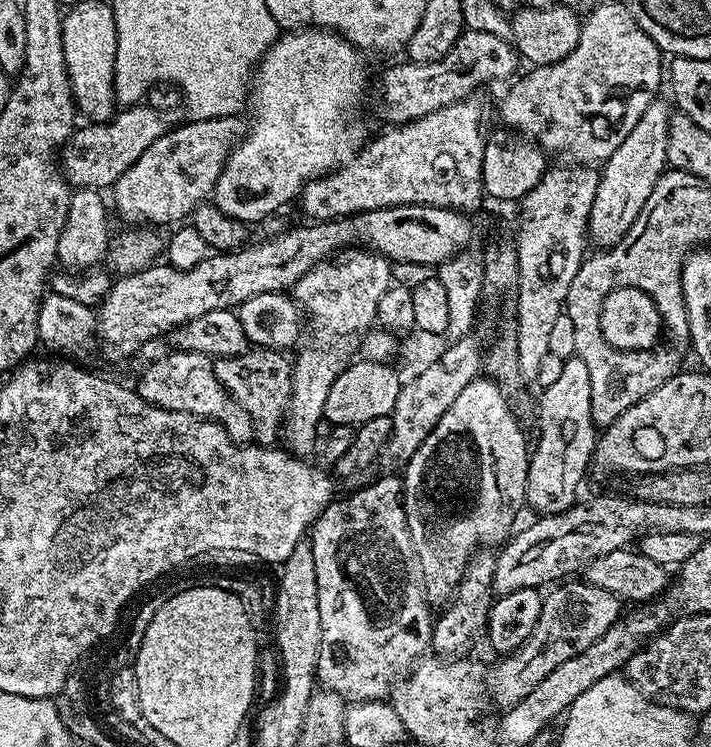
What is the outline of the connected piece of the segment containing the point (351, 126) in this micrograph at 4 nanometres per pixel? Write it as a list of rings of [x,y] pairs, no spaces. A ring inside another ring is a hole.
[[[302,28],[299,30],[288,30],[283,34],[277,35],[275,42],[265,52],[264,57],[255,69],[254,79],[250,84],[250,108],[252,104],[253,124],[249,123],[247,125],[244,139],[228,155],[226,166],[216,183],[214,203],[218,206],[218,210],[222,210],[222,214],[230,214],[230,218],[238,218],[249,226],[255,225],[255,220],[267,221],[269,217],[276,214],[279,208],[286,207],[291,200],[293,203],[299,197],[300,191],[302,191],[308,181],[316,180],[319,176],[326,176],[330,172],[335,172],[347,160],[352,160],[356,157],[357,152],[365,147],[366,144],[364,128],[356,121],[356,104],[361,102],[364,96],[364,87],[368,84],[368,68],[364,65],[363,59],[365,60],[365,57],[360,49],[354,47],[349,40],[343,40],[338,33],[329,32],[326,28]]]

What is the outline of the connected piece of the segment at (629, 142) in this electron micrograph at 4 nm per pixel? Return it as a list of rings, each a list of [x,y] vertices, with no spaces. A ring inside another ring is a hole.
[[[657,98],[650,102],[650,106],[646,106],[642,118],[638,118],[638,126],[626,134],[622,146],[618,146],[618,150],[614,150],[614,154],[610,154],[610,158],[602,165],[602,175],[598,179],[598,190],[586,231],[591,243],[593,240],[597,244],[597,249],[611,248],[624,237],[630,226],[634,226],[642,206],[646,206],[646,198],[650,198],[650,190],[654,190],[658,178],[668,168],[666,146],[670,104],[665,100]]]

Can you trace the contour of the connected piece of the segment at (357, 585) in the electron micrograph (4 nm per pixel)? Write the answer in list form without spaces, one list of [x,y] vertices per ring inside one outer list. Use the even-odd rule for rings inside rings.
[[[396,474],[384,475],[388,476],[366,485],[365,488],[358,489],[353,496],[348,496],[345,500],[333,499],[332,503],[322,509],[319,518],[310,529],[310,543],[314,550],[314,574],[318,582],[318,618],[322,618],[322,646],[318,650],[316,678],[321,689],[333,692],[344,702],[384,700],[395,689],[397,683],[407,677],[417,661],[429,651],[432,643],[434,616],[428,613],[430,605],[428,596],[424,592],[422,562],[418,560],[418,554],[414,550],[414,542],[410,538],[410,530],[406,526],[402,480]]]

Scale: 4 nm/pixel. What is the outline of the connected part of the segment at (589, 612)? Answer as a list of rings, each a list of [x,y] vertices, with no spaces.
[[[570,580],[553,587],[550,594],[544,596],[542,613],[530,638],[518,652],[503,655],[489,671],[484,674],[484,686],[488,695],[502,710],[513,708],[555,667],[572,658],[587,646],[593,644],[621,617],[621,599],[609,590],[594,587],[590,583]]]

